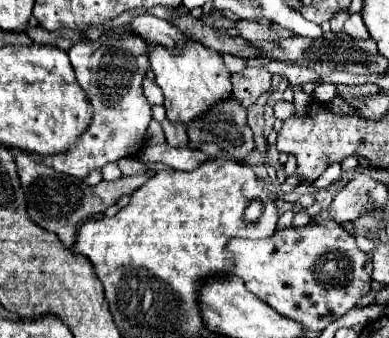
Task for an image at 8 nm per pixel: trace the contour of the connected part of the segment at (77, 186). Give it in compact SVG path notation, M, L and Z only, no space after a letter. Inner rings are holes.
M26 153L16 155L16 165L18 165L22 189L26 189L24 197L28 203L28 217L36 221L36 225L40 225L42 229L56 233L66 247L74 245L76 231L86 219L100 215L106 207L114 205L122 195L134 193L138 187L142 187L148 181L148 175L134 175L134 177L120 177L116 181L102 181L90 187L82 183L82 179L54 171L52 167L44 165L42 161L32 159Z

